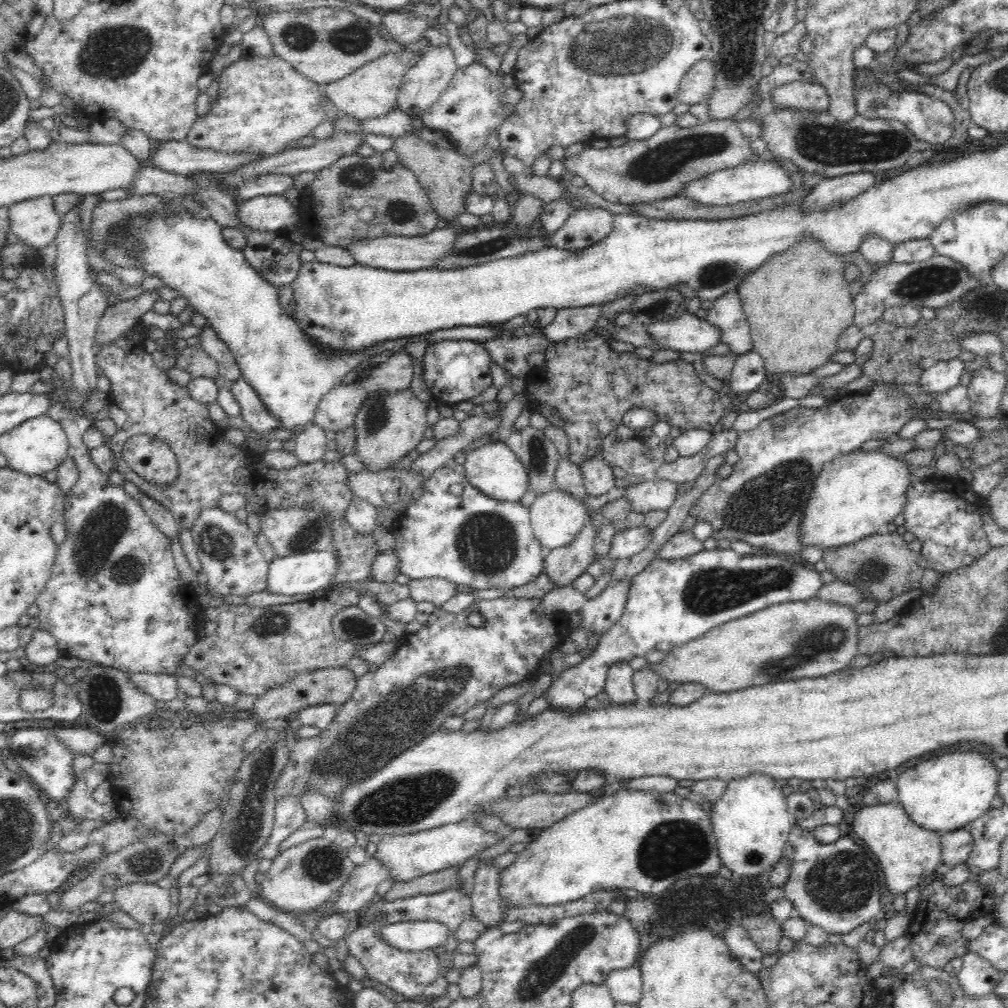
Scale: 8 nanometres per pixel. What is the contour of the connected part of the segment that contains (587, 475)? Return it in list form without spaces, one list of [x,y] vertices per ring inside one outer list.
[[[602,456],[585,460],[579,467],[584,490],[591,497],[605,495],[614,487],[615,477]]]

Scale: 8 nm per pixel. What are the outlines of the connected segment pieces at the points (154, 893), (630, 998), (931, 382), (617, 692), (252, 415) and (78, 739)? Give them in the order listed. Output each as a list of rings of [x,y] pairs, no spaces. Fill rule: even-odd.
[[[145,883],[126,884],[117,888],[113,900],[141,926],[164,923],[173,906],[169,890]]]
[[[638,964],[628,968],[616,968],[604,982],[615,1002],[637,1004],[642,995],[642,978]]]
[[[960,358],[940,360],[928,370],[922,372],[919,384],[927,394],[942,394],[954,386],[961,385],[961,378],[966,370],[966,364]]]
[[[628,661],[615,662],[608,669],[603,690],[608,694],[609,702],[626,704],[638,701],[634,693],[632,674],[633,670],[628,665]]]
[[[242,376],[231,385],[231,394],[238,402],[240,415],[248,427],[258,432],[272,431],[279,428],[277,418],[269,414],[258,394]]]
[[[82,724],[70,728],[62,727],[54,731],[55,735],[77,755],[93,755],[97,748],[106,743],[104,736]]]

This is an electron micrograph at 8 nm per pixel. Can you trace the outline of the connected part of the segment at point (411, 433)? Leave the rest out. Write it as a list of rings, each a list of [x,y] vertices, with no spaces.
[[[406,387],[400,391],[388,392],[388,391],[377,391],[367,395],[365,400],[362,402],[360,406],[359,412],[356,414],[354,419],[353,428],[356,430],[356,451],[357,456],[361,460],[363,464],[368,466],[367,468],[370,470],[386,470],[388,468],[392,468],[392,462],[396,462],[402,456],[406,456],[410,451],[415,450],[417,445],[428,436],[428,423],[427,423],[427,405],[421,402],[415,395],[410,387]]]

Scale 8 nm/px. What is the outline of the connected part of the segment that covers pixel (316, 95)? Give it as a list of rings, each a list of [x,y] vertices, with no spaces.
[[[242,54],[238,60],[224,67],[219,76],[218,93],[214,101],[210,102],[206,114],[197,116],[190,128],[186,140],[189,145],[199,149],[212,149],[218,153],[250,153],[250,155],[272,156],[284,150],[294,148],[292,145],[305,136],[313,134],[313,130],[327,118],[324,106],[321,104],[324,97],[324,87],[300,74],[289,62],[272,54],[272,56],[249,56]]]

